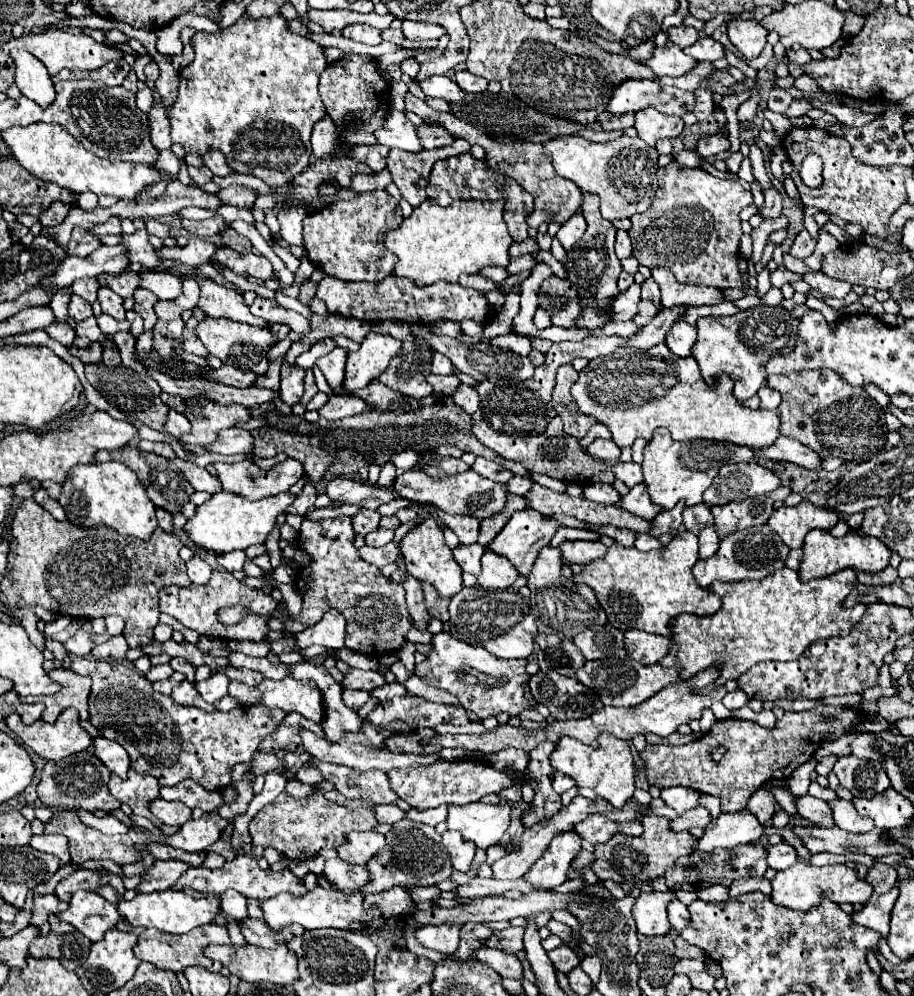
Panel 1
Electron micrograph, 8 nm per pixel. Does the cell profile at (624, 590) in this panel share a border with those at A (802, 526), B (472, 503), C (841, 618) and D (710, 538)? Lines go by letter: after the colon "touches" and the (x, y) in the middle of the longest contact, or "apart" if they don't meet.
A: apart
B: apart
C: touches (694, 613)
D: touches (698, 548)

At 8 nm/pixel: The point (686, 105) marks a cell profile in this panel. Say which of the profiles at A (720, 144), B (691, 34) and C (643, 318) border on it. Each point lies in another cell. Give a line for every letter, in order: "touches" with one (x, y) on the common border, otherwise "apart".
A: apart
B: apart
C: apart

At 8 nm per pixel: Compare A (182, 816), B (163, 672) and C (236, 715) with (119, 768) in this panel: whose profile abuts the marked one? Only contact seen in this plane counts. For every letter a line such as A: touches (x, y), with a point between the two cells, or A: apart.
A: apart
B: apart
C: touches (121, 747)

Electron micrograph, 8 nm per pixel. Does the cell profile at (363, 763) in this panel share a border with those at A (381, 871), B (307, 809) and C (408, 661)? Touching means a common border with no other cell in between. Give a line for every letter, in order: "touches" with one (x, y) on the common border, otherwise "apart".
A: apart
B: apart
C: apart

